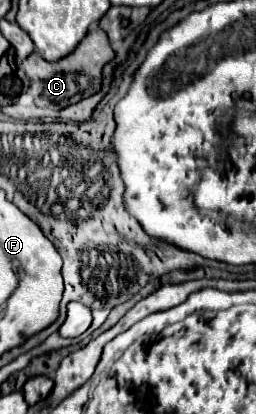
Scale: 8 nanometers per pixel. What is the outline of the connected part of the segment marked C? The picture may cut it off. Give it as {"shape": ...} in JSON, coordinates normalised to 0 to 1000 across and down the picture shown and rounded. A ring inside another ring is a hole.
{"shape":[[[359,60],[352,75],[336,80],[336,89],[313,99],[313,109],[281,123],[281,133],[258,133],[234,147],[188,152],[148,128],[125,128],[78,152],[78,167],[102,176],[102,186],[117,196],[117,229],[133,234],[141,254],[227,268],[227,263],[250,263],[250,258],[305,249],[328,234],[352,234],[359,225],[375,225],[391,215],[398,157],[422,152],[438,138],[445,138],[445,123],[422,109],[414,80],[398,70],[383,70],[375,60]]]}

